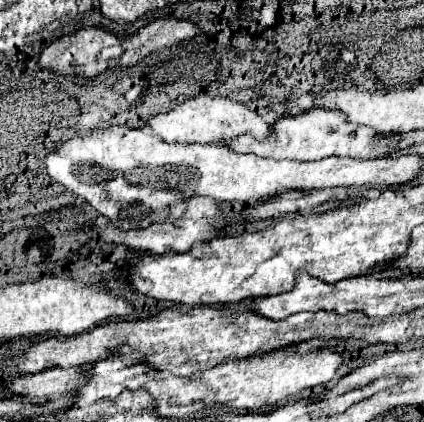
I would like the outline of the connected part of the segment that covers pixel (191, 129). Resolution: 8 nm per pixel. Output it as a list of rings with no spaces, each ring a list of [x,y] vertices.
[[[199,95],[197,99],[189,99],[185,103],[181,103],[177,109],[169,111],[169,113],[161,113],[149,119],[151,127],[155,129],[155,133],[169,143],[229,143],[245,133],[251,133],[255,139],[267,139],[271,137],[273,129],[271,125],[257,115],[255,111],[251,111],[249,107],[235,103],[231,99],[211,99],[205,95]]]

